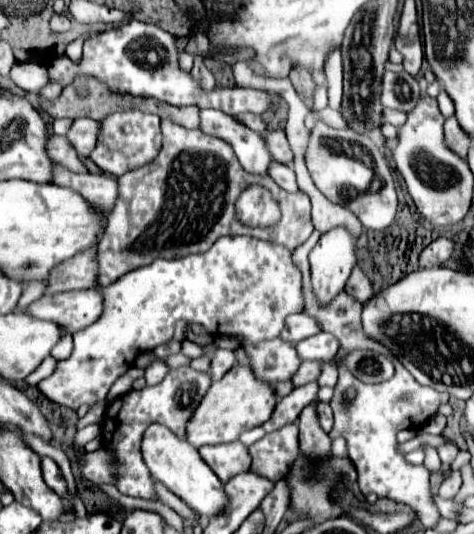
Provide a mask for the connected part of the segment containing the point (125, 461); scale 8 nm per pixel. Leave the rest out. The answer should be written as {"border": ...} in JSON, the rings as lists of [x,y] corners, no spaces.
{"border":[[[178,367],[172,369],[166,379],[154,387],[144,387],[142,391],[130,391],[112,403],[108,403],[104,419],[102,419],[102,441],[106,451],[112,455],[112,461],[116,465],[114,477],[116,477],[116,487],[120,493],[130,495],[130,497],[142,497],[142,499],[152,499],[156,501],[156,481],[152,479],[140,451],[140,443],[144,437],[144,431],[148,429],[150,423],[160,423],[168,427],[174,435],[186,437],[186,425],[192,419],[196,407],[200,405],[204,393],[210,387],[210,375],[208,373],[198,373],[192,367]]]}

